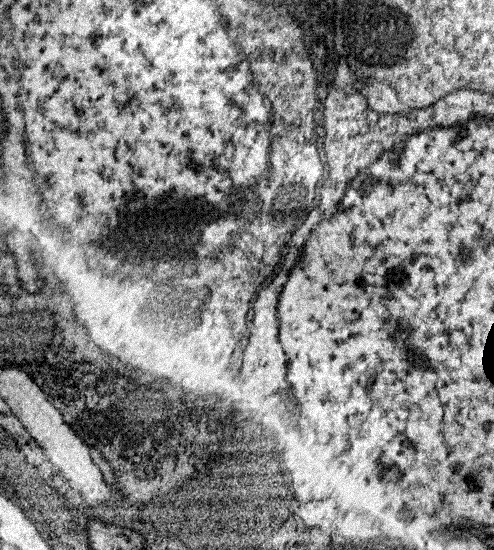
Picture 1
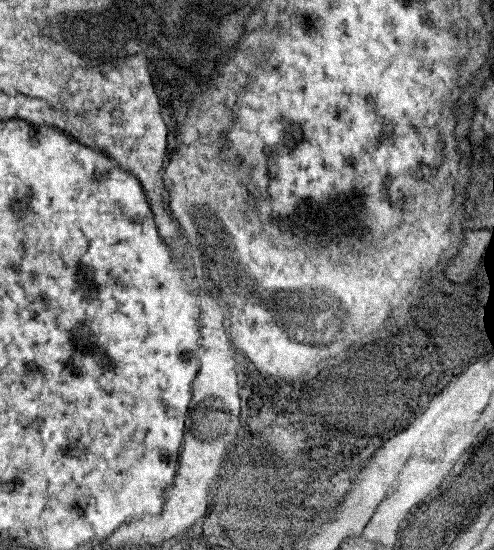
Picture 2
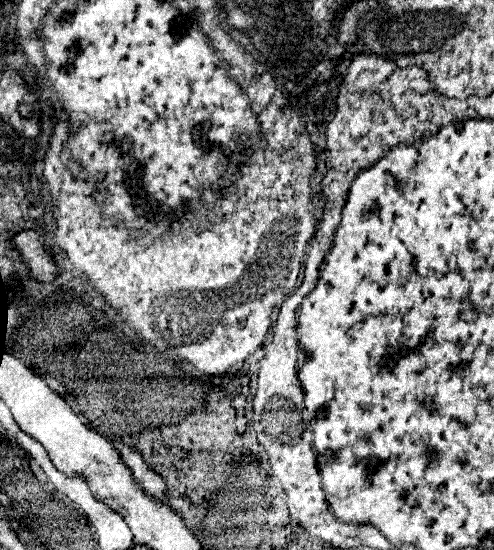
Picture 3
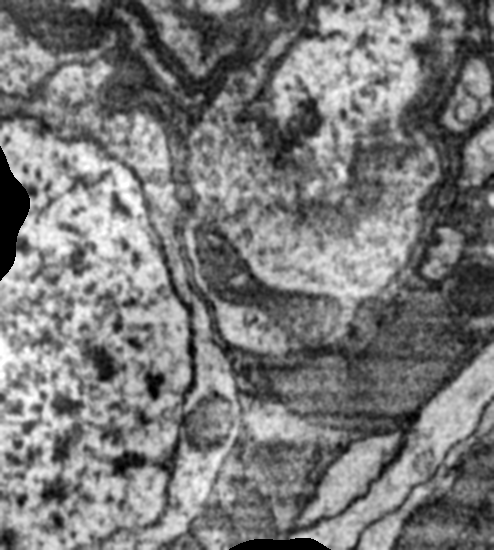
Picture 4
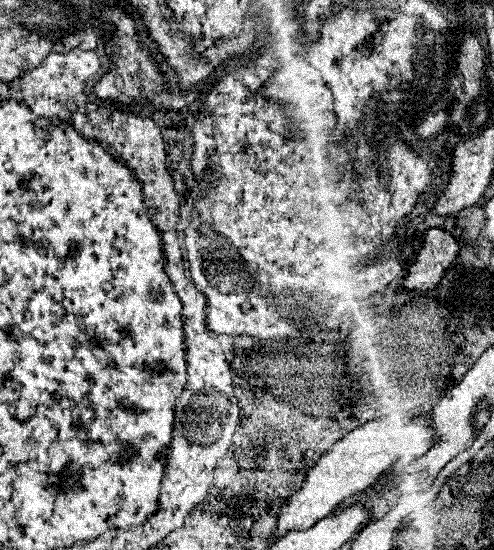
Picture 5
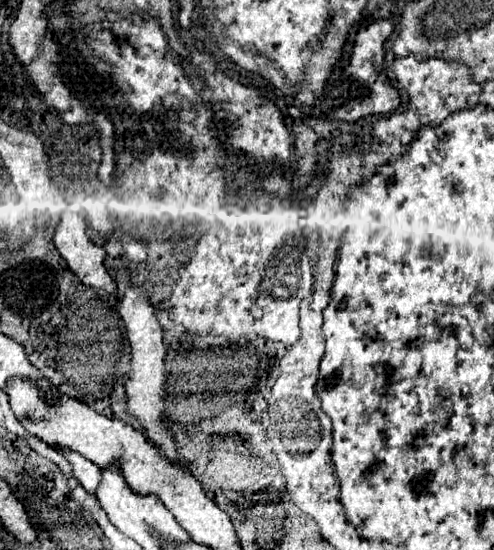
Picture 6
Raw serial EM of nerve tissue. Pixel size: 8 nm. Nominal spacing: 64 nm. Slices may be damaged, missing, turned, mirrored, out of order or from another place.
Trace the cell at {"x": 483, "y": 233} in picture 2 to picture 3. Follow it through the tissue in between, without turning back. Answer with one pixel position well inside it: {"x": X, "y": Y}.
{"x": 42, "y": 269}

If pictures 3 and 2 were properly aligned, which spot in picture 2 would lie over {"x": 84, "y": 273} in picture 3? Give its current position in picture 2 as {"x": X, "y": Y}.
{"x": 409, "y": 273}

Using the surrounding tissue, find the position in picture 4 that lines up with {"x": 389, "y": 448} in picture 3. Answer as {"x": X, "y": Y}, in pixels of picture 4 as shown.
{"x": 104, "y": 448}

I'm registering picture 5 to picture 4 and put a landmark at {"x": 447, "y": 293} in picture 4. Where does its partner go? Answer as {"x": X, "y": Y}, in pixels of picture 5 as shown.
{"x": 449, "y": 301}

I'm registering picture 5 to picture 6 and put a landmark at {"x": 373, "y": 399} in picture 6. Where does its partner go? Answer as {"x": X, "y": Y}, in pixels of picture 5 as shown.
{"x": 126, "y": 391}

